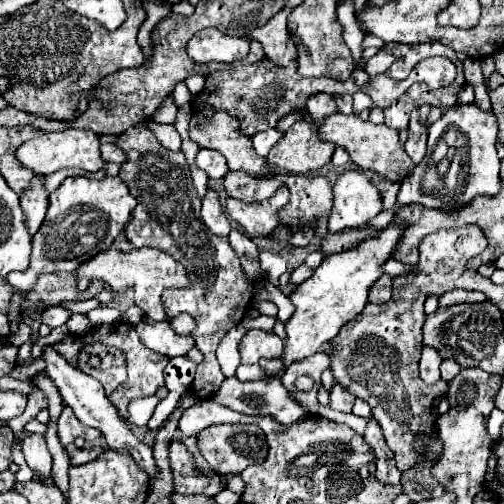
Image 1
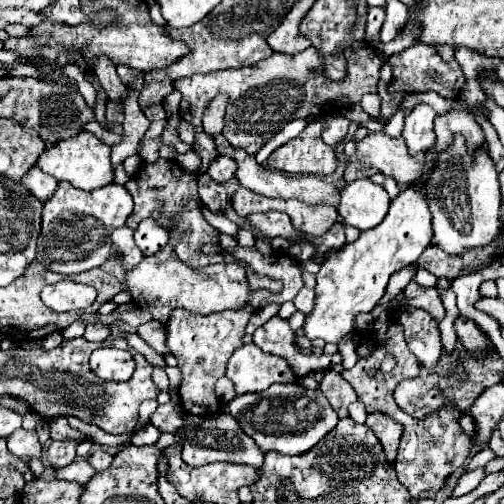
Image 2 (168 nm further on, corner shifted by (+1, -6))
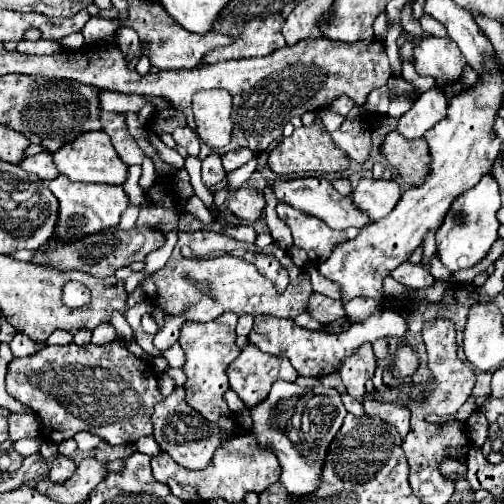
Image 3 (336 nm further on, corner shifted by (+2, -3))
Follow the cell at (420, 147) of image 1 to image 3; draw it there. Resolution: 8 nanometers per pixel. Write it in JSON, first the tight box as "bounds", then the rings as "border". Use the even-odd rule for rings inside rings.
{"bounds":[398,86,448,138],"border":[[[440,86],[430,88],[424,92],[418,100],[414,100],[412,108],[400,118],[398,132],[404,138],[422,138],[426,130],[430,130],[434,124],[438,124],[446,116],[448,98]]]}

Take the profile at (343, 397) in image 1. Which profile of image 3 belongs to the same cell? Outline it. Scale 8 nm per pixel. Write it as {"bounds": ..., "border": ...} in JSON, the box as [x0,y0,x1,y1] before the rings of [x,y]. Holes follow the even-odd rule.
{"bounds":[320,372,346,394],"border":[[[338,372],[328,374],[328,376],[322,376],[320,380],[322,380],[322,384],[324,384],[324,386],[336,388],[340,394],[344,394],[344,392],[346,392],[346,388],[344,388],[344,384],[342,384],[342,380],[340,380],[340,374],[338,374]]]}

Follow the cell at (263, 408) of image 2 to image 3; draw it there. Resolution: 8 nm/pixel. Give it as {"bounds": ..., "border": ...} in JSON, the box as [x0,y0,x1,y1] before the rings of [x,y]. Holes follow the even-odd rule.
{"bounds":[250,380,348,498],"border":[[[278,380],[272,386],[268,398],[262,404],[250,408],[250,412],[254,420],[252,432],[256,434],[258,444],[272,450],[282,464],[280,484],[284,484],[286,492],[290,492],[294,498],[316,492],[330,442],[338,434],[348,414],[340,394],[326,386],[302,388],[292,382]]]}

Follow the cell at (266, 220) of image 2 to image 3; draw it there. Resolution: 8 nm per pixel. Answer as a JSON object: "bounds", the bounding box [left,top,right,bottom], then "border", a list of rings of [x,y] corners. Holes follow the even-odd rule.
{"bounds":[276,202,348,264],"border":[[[278,202],[276,212],[290,226],[292,236],[294,236],[294,244],[298,244],[300,248],[304,248],[308,252],[312,264],[320,264],[322,260],[330,258],[330,252],[338,244],[348,240],[346,232],[332,230],[322,220],[308,216],[304,212],[296,212],[286,202]]]}

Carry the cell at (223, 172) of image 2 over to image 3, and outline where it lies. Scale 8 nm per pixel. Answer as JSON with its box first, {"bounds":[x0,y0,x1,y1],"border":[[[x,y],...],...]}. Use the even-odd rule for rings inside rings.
{"bounds":[222,148,254,172],"border":[[[238,148],[238,150],[230,150],[228,154],[222,156],[222,164],[226,172],[232,172],[240,166],[244,166],[246,162],[250,162],[254,158],[254,152],[250,152],[250,148]]]}

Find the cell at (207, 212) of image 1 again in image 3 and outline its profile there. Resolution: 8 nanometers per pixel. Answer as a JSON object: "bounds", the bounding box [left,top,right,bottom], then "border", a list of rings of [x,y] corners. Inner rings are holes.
{"bounds":[202,154,226,188],"border":[[[210,154],[202,160],[202,182],[210,188],[222,182],[226,176],[226,170],[222,168],[222,156],[220,154]]]}

